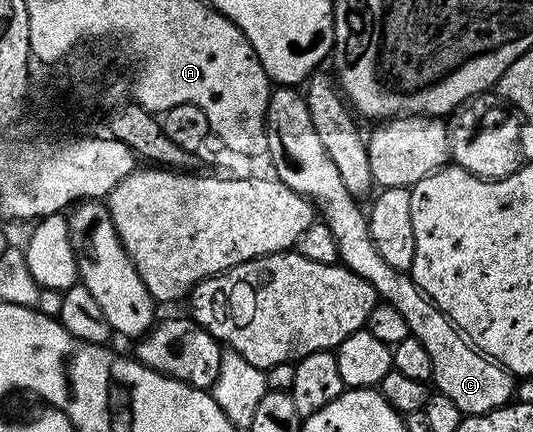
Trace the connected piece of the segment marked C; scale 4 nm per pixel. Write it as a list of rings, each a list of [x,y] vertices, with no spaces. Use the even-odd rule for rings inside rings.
[[[278,85],[271,90],[267,101],[266,135],[266,155],[274,166],[273,174],[288,185],[288,189],[296,189],[296,193],[313,202],[321,222],[326,223],[332,237],[336,237],[341,266],[356,273],[356,277],[364,277],[379,300],[397,309],[404,316],[404,321],[408,321],[408,329],[416,341],[428,349],[428,358],[432,360],[432,383],[437,394],[450,398],[463,416],[488,413],[511,402],[516,395],[515,376],[482,354],[418,288],[411,275],[392,269],[392,265],[384,261],[380,249],[376,249],[372,241],[369,218],[363,208],[362,211],[358,208],[361,207],[359,200],[344,189],[344,180],[340,178],[336,164],[332,157],[328,157],[316,129],[312,129],[312,117],[308,117],[308,105],[301,90],[290,85]]]

